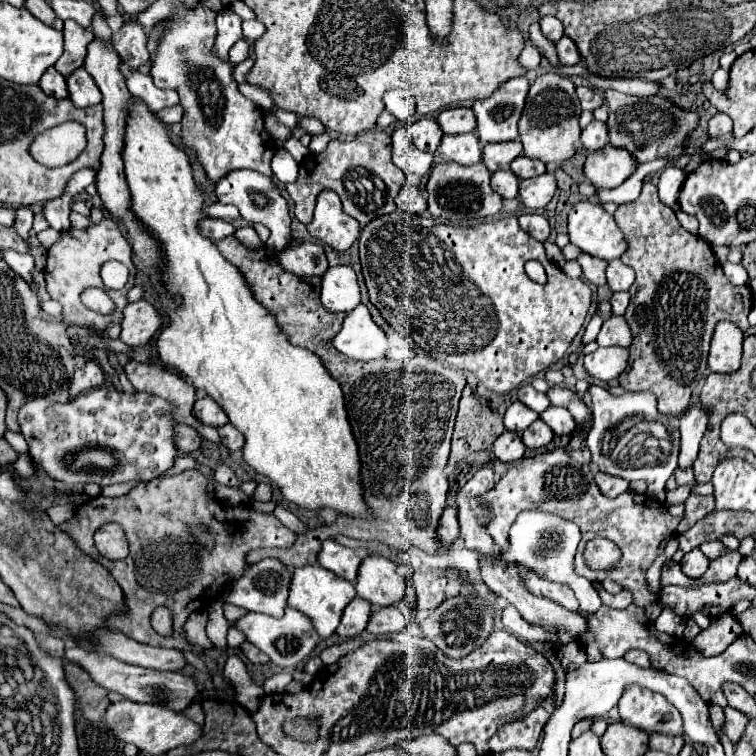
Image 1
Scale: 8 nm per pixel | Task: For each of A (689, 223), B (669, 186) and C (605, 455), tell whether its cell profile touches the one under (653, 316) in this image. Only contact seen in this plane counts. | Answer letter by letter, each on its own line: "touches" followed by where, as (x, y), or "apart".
A: touches (683, 227)
B: touches (662, 201)
C: touches (656, 401)

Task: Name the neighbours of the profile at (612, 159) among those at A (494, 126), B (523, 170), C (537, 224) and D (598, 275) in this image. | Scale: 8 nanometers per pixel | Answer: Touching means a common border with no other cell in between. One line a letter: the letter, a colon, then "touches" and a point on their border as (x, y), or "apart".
A: apart
B: apart
C: apart
D: apart

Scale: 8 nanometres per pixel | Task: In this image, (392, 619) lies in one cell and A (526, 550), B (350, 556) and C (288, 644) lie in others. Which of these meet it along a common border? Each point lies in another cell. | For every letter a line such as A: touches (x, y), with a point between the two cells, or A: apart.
A: apart
B: apart
C: apart

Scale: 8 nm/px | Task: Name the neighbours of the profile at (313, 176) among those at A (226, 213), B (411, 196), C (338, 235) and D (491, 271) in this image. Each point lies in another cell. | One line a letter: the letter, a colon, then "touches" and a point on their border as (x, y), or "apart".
A: apart
B: touches (395, 198)
C: touches (341, 203)
D: touches (378, 217)

